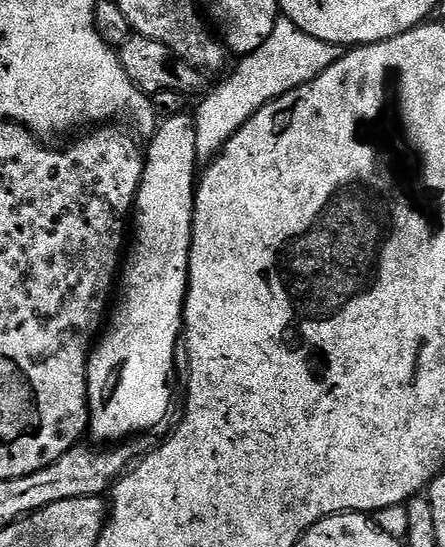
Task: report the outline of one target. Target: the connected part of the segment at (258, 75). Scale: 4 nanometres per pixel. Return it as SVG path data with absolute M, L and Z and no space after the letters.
M279 18L267 41L240 60L241 64L233 79L227 80L218 91L210 90L204 96L205 123L203 119L197 125L198 160L212 160L235 137L235 133L239 133L239 129L247 125L247 121L251 121L251 117L255 117L259 109L263 109L263 105L272 103L299 85L319 77L319 73L331 69L331 65L335 65L342 54L342 48L336 47L334 43L319 41L319 37L303 33L303 29L299 29L299 25L295 25L290 19Z

